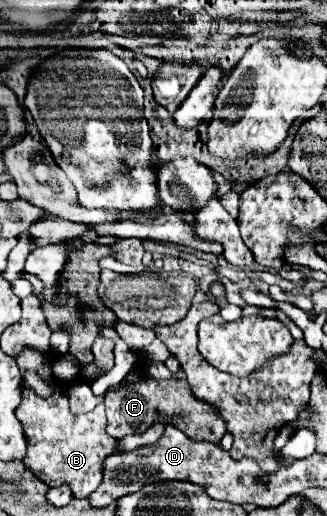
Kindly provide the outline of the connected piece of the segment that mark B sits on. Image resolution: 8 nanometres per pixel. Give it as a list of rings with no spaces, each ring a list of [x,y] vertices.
[[[59,385],[49,399],[41,399],[33,389],[25,389],[21,405],[17,407],[17,419],[27,439],[27,455],[23,457],[25,467],[49,487],[59,487],[63,483],[71,485],[73,497],[89,497],[103,481],[105,457],[119,451],[119,441],[105,431],[105,405],[97,405],[91,413],[75,417],[69,413],[65,385]]]

